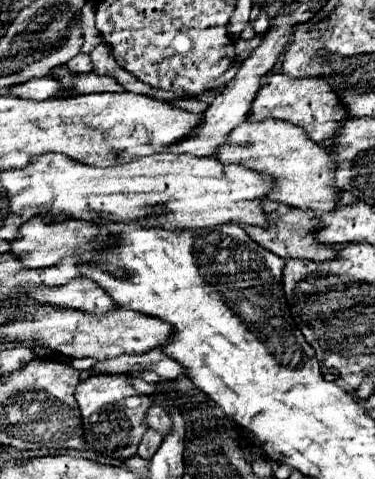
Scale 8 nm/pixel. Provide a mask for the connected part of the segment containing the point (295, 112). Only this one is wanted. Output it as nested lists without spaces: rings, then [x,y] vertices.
[[[270,73],[266,75],[266,83],[260,87],[256,97],[252,99],[252,107],[248,113],[250,121],[260,121],[266,117],[282,119],[286,123],[304,127],[306,135],[312,141],[322,143],[334,137],[334,133],[340,129],[340,121],[346,119],[346,111],[340,105],[340,99],[334,95],[332,87],[328,87],[324,79],[314,79],[314,77],[294,79],[282,73]]]

